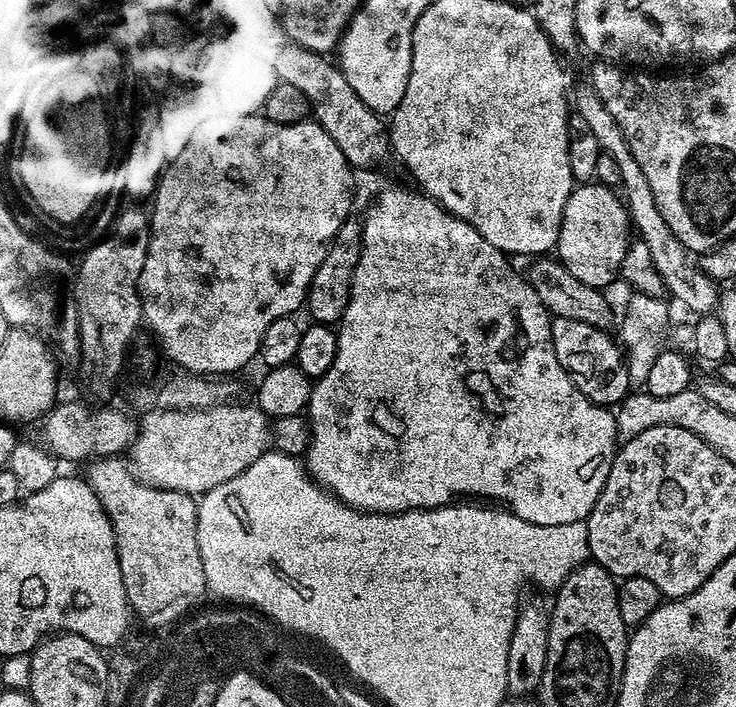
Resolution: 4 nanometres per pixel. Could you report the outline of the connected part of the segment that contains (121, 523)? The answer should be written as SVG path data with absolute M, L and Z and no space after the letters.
M101 458L87 465L86 479L94 494L102 502L106 514L112 520L116 539L118 566L122 570L122 582L126 586L129 609L140 620L145 620L149 629L154 629L164 620L172 620L179 608L186 607L186 601L199 596L203 601L209 584L200 576L200 556L196 556L196 544L200 540L198 530L194 530L194 520L198 515L198 504L185 492L162 490L143 484L132 471L129 461L124 458Z

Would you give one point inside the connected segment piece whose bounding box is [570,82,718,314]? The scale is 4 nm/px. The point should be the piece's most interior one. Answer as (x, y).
(682, 277)

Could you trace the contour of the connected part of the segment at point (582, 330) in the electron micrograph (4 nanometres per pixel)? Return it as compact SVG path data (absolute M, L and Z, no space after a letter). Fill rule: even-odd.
M559 318L552 322L552 345L558 354L558 362L562 362L562 370L570 374L574 386L596 404L616 406L630 392L628 368L619 346L608 335L605 329L586 326L586 322Z

